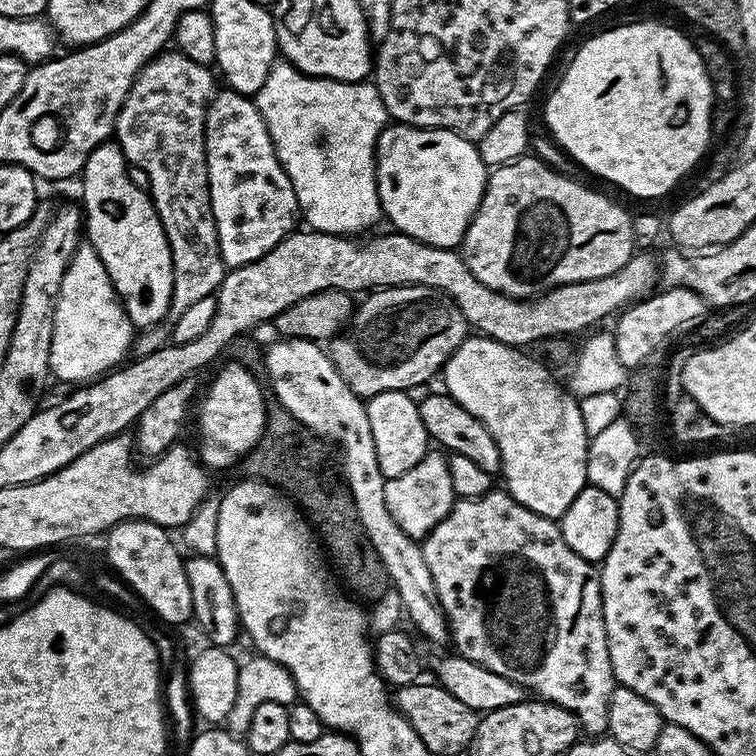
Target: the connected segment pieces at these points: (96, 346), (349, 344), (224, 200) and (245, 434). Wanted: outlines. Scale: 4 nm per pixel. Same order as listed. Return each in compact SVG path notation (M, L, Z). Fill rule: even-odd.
M81 242L70 266L66 270L66 278L62 278L62 290L56 303L54 318L54 338L50 354L50 372L60 380L80 380L76 382L92 382L113 371L125 363L124 355L130 352L134 344L134 329L130 318L124 312L124 306L110 282L110 274L106 274L106 266L102 266L102 258L98 258L98 250L94 250L91 242Z
M406 286L405 288L381 288L379 290L372 290L363 297L364 300L359 301L358 307L353 311L352 319L347 325L346 331L337 336L335 340L330 344L330 355L334 366L338 370L338 374L342 374L342 378L350 386L350 390L354 390L357 396L361 398L371 398L377 396L380 392L402 392L405 390L413 390L419 384L424 384L432 375L439 373L443 369L444 363L454 354L454 350L460 348L460 344L469 335L470 329L466 318L462 314L460 309L451 298L444 292L439 292L433 288L427 288L426 286Z
M220 90L207 110L204 145L210 206L220 253L225 265L234 269L262 258L285 240L297 227L300 207L255 103L240 92Z
M230 360L227 365L215 376L200 408L200 452L198 454L201 463L207 469L216 468L222 470L237 464L251 452L264 432L267 420L267 399L260 388L259 382L254 378L255 373L240 363Z

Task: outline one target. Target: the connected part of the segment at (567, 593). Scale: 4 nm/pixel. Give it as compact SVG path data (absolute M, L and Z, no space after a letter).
M493 490L473 500L457 499L446 518L442 518L438 526L434 526L431 532L423 537L422 547L426 566L430 566L430 578L434 578L436 601L448 617L450 640L453 645L456 643L455 651L486 670L494 670L494 674L502 674L502 678L510 678L515 684L519 684L525 693L570 710L570 714L576 716L577 724L585 733L588 732L589 737L603 737L608 730L608 703L614 687L614 677L602 614L600 573L589 561L583 560L581 556L574 554L574 550L570 550L570 546L566 546L566 538L560 533L559 523L534 514L534 510L526 510L526 506L519 504L507 490Z

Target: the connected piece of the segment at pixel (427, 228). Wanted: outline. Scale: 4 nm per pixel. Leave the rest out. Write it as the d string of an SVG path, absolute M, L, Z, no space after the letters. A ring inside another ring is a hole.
M396 124L394 130L396 133L385 130L376 145L376 185L383 215L395 231L406 236L413 236L430 246L459 249L484 197L489 165L480 156L479 147L467 136L445 128L410 128L406 124Z

